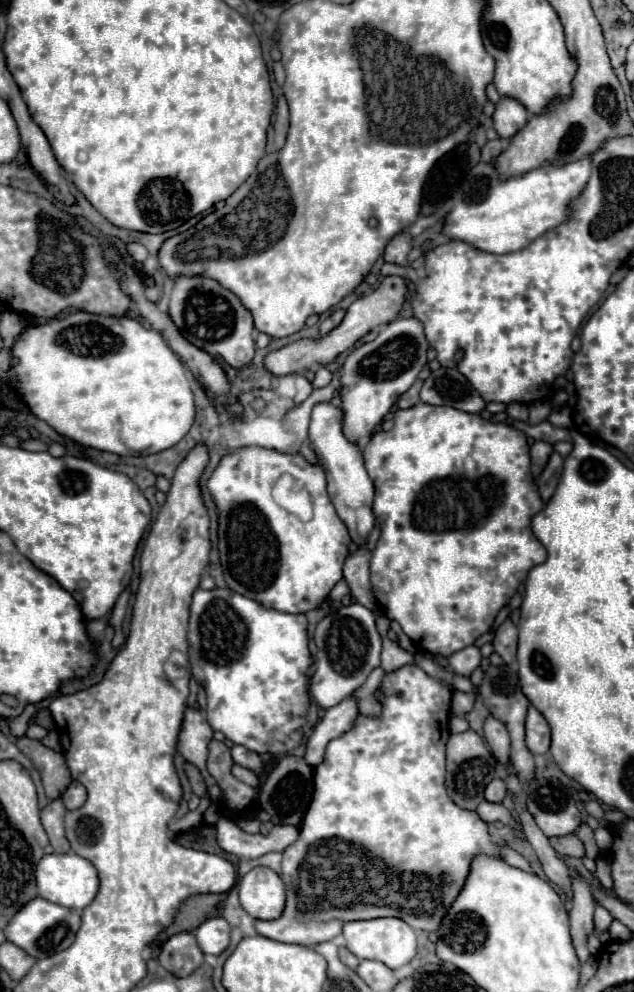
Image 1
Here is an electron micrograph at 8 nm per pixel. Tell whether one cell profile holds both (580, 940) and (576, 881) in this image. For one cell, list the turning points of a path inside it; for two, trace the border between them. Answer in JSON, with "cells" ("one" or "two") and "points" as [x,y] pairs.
{"cells":"one","points":[[583,911]]}

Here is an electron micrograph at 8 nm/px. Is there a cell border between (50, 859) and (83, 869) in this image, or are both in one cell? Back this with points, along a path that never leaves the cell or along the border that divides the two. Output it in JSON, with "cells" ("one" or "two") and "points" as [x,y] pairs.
{"cells":"one","points":[[75,882]]}

